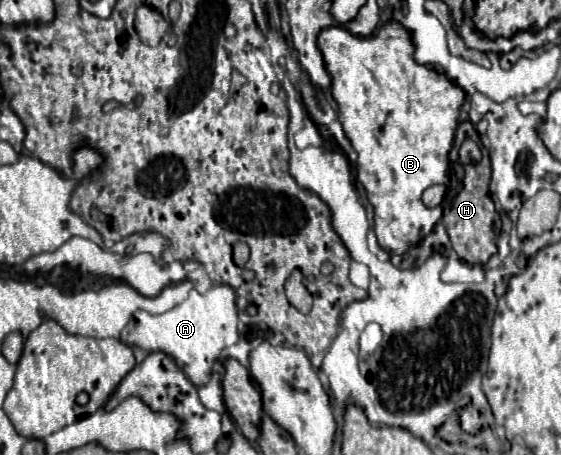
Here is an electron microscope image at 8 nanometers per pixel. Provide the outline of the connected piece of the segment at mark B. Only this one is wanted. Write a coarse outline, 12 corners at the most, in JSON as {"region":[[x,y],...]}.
{"region":[[396,22],[318,48],[378,244],[402,256],[442,208],[466,94]]}

